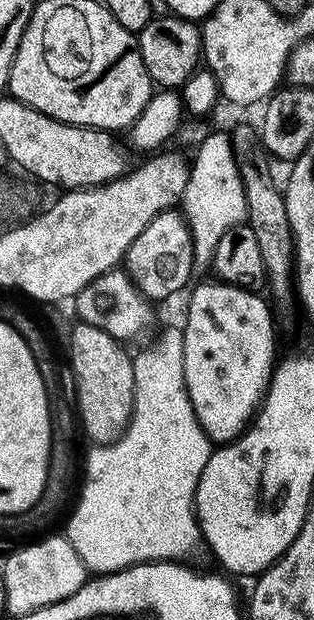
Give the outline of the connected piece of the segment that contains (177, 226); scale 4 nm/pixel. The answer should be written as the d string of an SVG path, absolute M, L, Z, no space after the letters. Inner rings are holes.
M180 209L164 210L135 236L131 248L125 253L123 269L129 275L134 288L148 300L169 298L177 294L185 285L190 285L189 277L195 273L193 264L193 237L189 225L185 223ZM189 282L189 283L188 283Z

